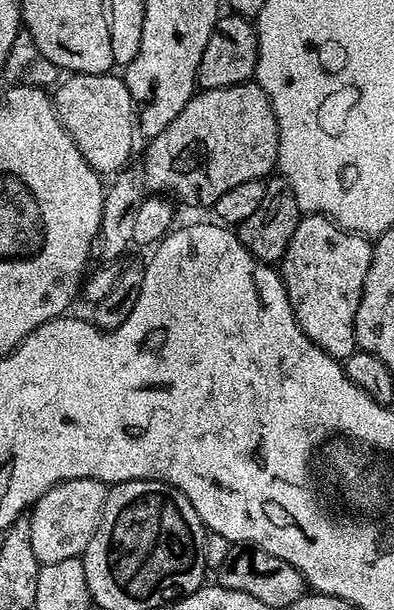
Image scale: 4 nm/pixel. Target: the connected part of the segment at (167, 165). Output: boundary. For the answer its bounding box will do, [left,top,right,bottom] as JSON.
[143,82,279,206]

